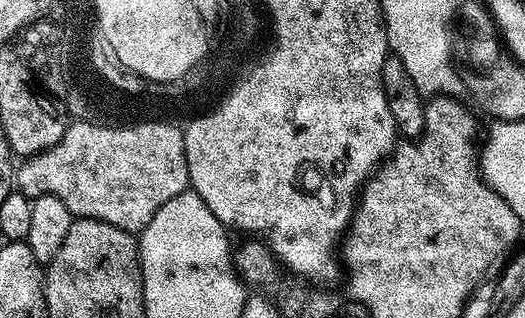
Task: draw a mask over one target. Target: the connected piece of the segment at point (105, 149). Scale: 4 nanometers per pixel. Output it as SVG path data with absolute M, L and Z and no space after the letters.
M71 122L64 137L60 137L56 145L17 164L16 187L31 200L41 195L60 197L60 201L64 201L64 205L68 205L71 213L79 219L99 219L108 225L116 225L116 229L141 233L148 221L152 221L159 202L168 200L168 189L162 189L162 167L164 171L168 171L168 167L174 167L172 157L188 157L178 153L188 153L188 143L183 132L173 123L166 125L164 133L162 127L134 127L134 131L108 131L99 130L98 127L77 126Z

